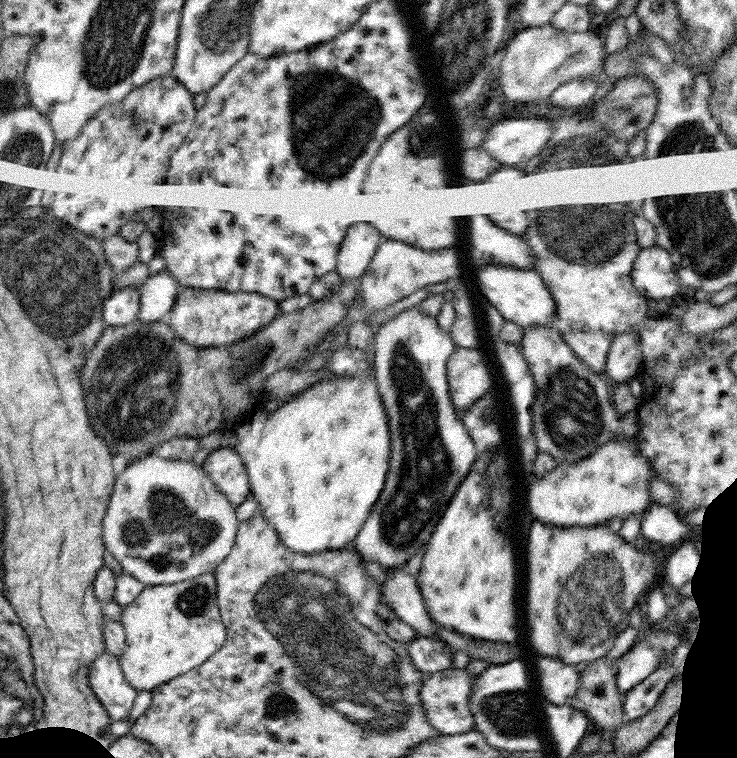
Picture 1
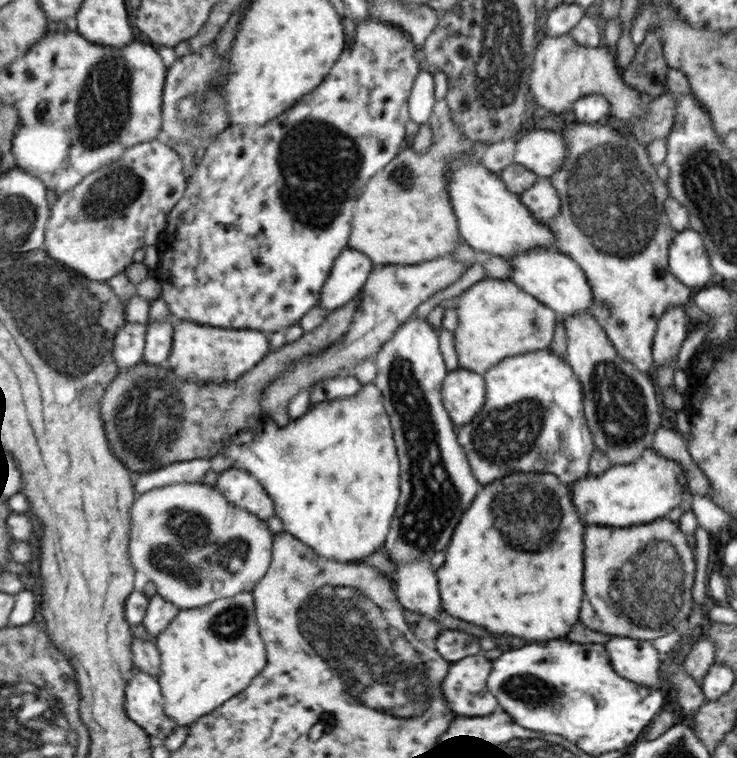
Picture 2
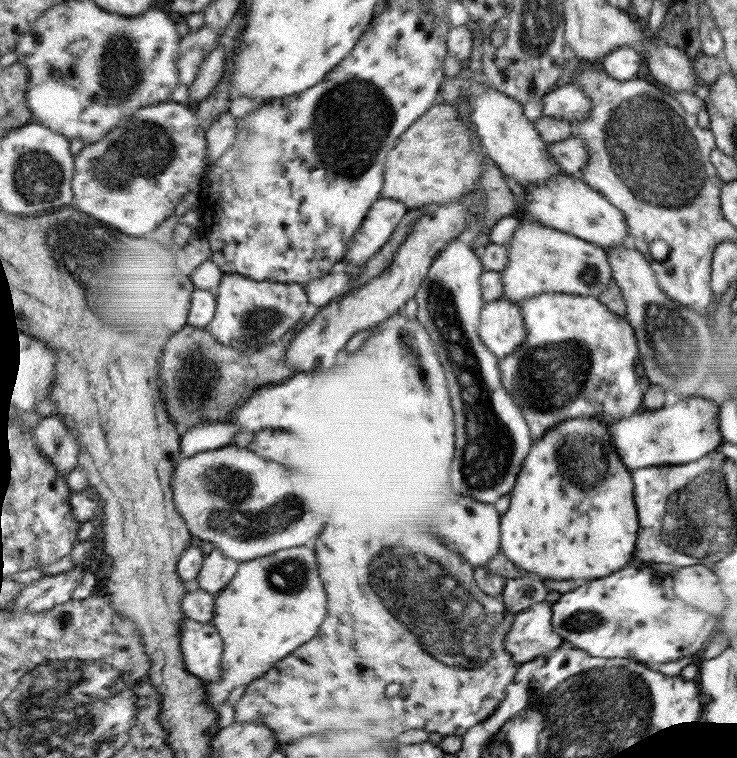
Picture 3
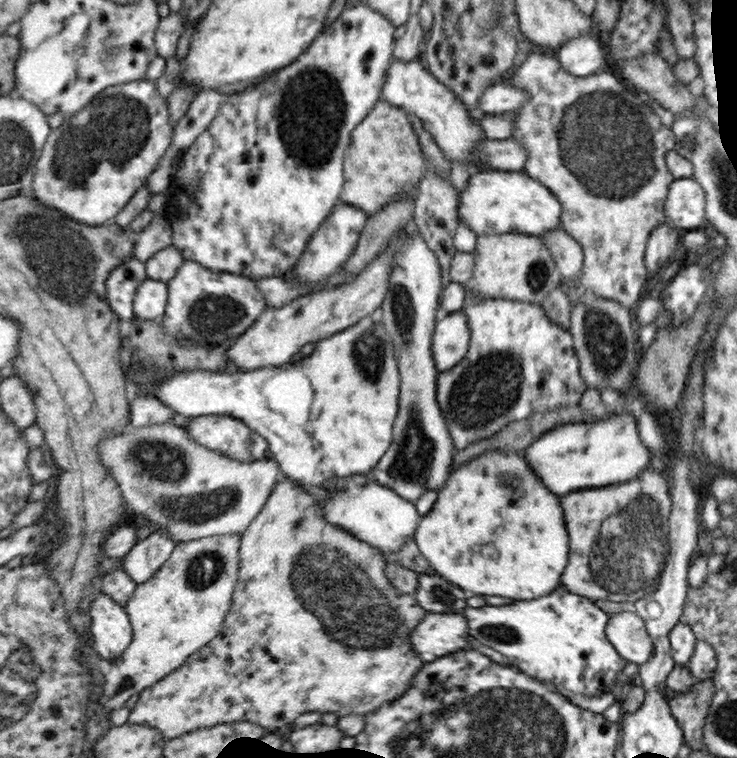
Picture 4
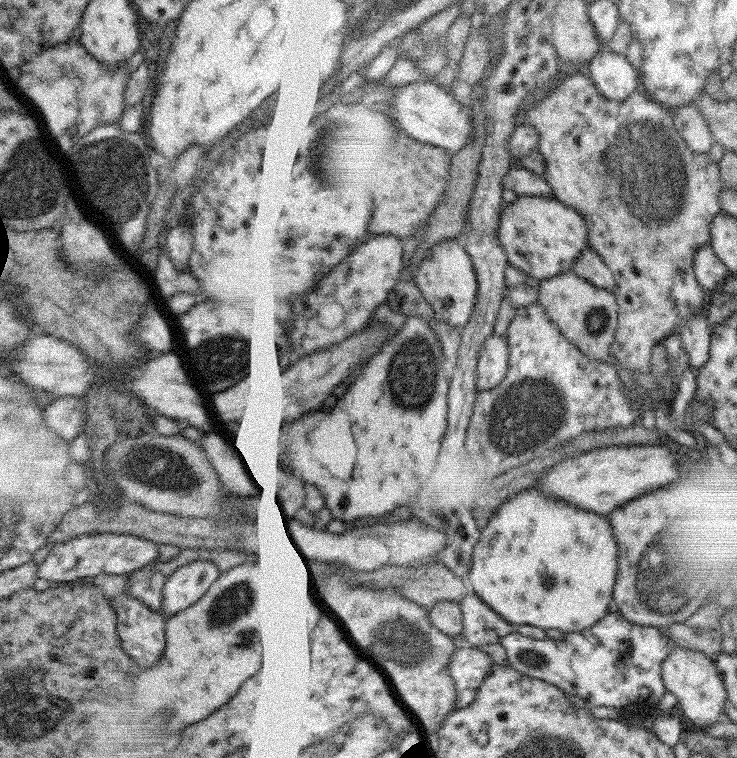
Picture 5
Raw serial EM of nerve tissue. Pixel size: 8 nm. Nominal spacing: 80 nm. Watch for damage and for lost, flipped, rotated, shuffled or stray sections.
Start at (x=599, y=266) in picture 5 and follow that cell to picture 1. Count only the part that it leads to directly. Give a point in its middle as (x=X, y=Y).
(x=572, y=418)

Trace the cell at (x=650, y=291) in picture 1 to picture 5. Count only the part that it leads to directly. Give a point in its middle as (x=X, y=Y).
(x=729, y=239)

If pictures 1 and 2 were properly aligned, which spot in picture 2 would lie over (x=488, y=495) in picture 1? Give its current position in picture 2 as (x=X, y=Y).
(x=490, y=517)

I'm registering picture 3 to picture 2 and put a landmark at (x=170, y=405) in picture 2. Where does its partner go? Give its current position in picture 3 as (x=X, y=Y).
(x=217, y=364)

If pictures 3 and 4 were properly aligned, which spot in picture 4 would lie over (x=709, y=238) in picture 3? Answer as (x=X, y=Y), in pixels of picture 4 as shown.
(x=645, y=231)

